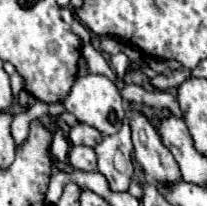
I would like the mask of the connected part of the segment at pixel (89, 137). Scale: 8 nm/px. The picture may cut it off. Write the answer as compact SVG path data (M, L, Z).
M82 123L70 127L70 131L68 131L68 141L72 145L88 145L88 147L94 147L100 139L102 139L102 133L100 131L96 131L90 125L82 125Z

